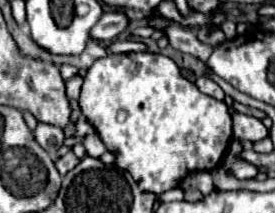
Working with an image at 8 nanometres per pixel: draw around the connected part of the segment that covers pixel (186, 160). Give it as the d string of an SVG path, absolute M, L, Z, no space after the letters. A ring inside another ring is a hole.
M111 53L97 59L85 75L79 105L107 149L117 153L115 165L129 171L145 191L153 191L155 195L177 187L189 171L211 171L219 167L231 143L229 107L223 101L201 93L195 83L181 75L173 59L159 53ZM119 109L127 111L127 121L117 119Z

